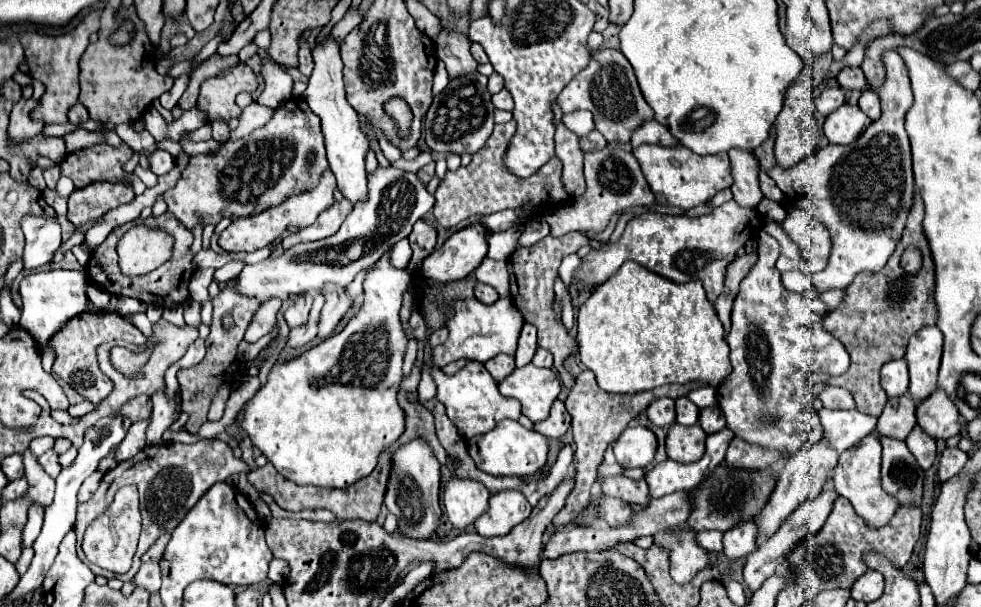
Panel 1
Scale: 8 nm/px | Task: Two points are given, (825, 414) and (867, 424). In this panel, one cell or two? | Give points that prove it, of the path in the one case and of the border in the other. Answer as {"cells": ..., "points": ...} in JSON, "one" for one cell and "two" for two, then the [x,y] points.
{"cells":"one","points":[[829,418]]}

